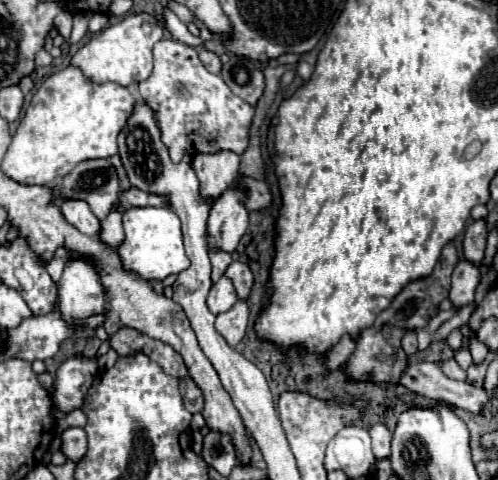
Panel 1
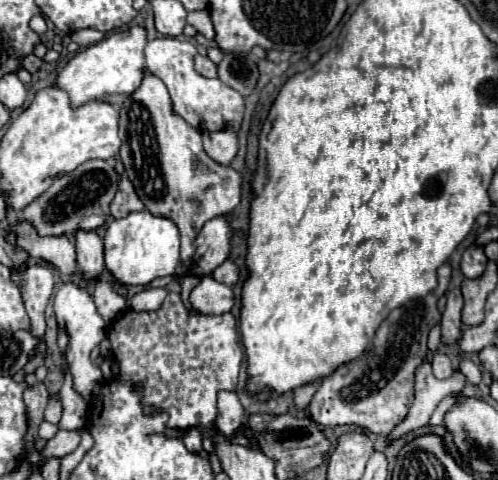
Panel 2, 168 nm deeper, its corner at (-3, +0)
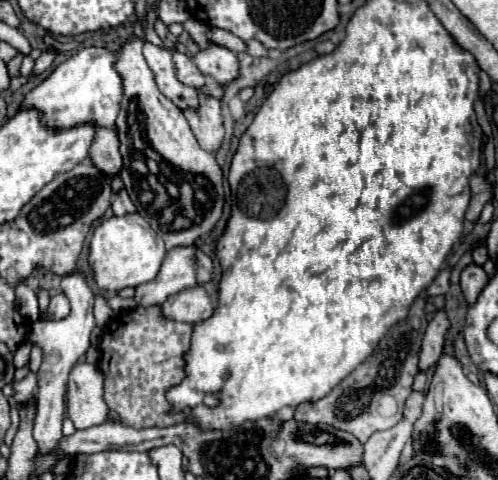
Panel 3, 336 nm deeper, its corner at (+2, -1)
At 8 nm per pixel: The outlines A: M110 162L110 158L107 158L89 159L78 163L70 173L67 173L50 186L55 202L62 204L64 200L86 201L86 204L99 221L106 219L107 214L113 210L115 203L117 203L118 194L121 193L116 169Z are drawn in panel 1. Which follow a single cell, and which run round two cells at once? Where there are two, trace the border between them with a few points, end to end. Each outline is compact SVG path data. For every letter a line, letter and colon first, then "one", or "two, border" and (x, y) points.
A: one

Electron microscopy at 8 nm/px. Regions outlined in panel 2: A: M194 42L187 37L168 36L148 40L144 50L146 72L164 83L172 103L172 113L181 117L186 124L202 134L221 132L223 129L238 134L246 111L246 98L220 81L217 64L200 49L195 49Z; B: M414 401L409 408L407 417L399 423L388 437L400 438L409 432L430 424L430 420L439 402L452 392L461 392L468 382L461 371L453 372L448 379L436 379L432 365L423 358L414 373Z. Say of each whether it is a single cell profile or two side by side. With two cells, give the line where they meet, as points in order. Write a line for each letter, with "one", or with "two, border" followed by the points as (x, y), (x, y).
A: two, border (200, 52), (193, 59), (194, 67), (204, 76), (217, 78)
B: one

